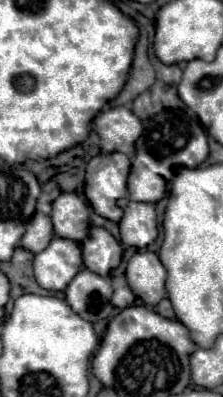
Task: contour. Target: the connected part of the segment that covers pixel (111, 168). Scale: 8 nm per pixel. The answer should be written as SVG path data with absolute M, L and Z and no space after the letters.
M120 152L100 154L100 156L96 156L88 162L88 168L86 168L86 198L90 200L96 214L100 214L100 216L104 216L112 222L118 222L122 218L122 210L118 208L116 202L122 196L128 194L126 192L128 172L130 172L130 158L126 154L120 154Z

